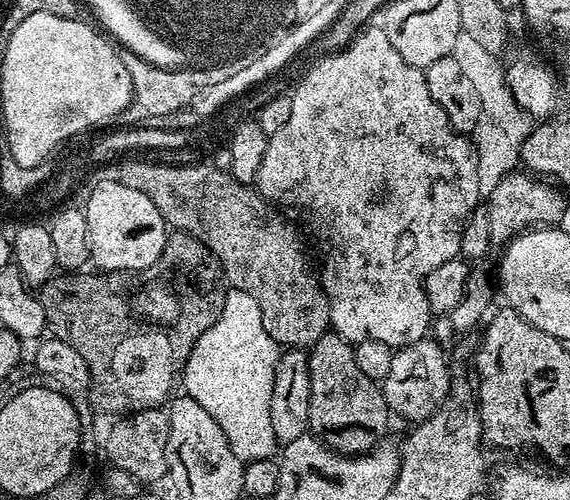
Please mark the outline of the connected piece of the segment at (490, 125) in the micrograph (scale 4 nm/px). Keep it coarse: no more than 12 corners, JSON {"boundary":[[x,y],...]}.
{"boundary":[[462,30],[452,56],[482,102],[473,140],[488,195],[516,170],[533,117],[496,52]]}

